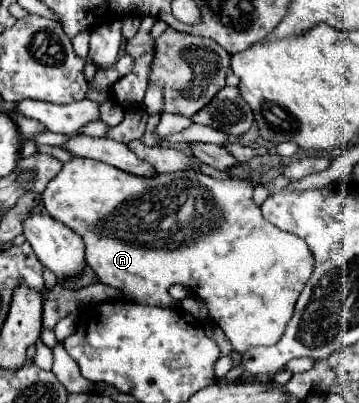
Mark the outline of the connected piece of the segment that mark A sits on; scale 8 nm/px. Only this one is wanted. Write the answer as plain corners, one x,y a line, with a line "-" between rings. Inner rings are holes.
72,157
48,183
42,193
42,203
50,217
84,239
86,263
102,283
122,289
130,301
168,309
180,307
180,303
168,295
170,285
180,283
192,293
198,293
208,307
210,319
222,327
232,347
238,353
244,353
250,345
272,345
280,339
292,317
294,303
314,269
314,257
306,241
268,223
262,217
260,207
254,203
252,191
254,187
248,179
214,179
200,171
140,177
94,159
-
202,199
208,211
202,209
-
186,205
194,205
190,207
190,213
184,209

